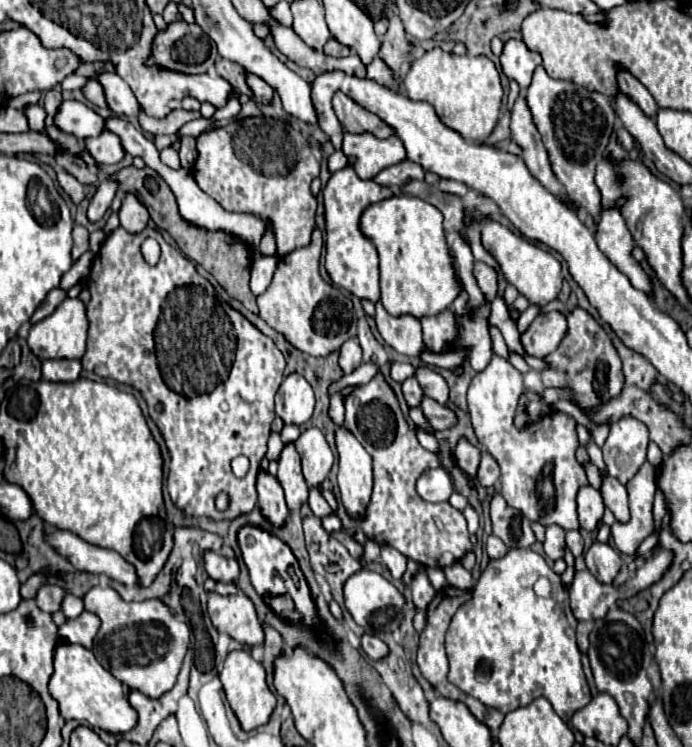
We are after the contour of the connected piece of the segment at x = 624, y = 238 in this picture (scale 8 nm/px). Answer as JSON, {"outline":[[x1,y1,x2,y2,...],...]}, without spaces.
{"outline":[[617,205,603,211,595,239,597,239,599,249,619,267,619,271,623,271,629,277,633,287,637,287,645,293,651,291,651,283,649,283,647,273,631,257,633,239,631,239,631,233,627,229,627,223,621,215,621,209]]}

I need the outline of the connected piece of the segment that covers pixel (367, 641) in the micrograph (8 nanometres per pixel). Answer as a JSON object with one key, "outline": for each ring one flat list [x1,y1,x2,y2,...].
{"outline":[[365,633,363,637,361,637,361,647,363,647,363,651,367,653,367,657,369,659,381,659,381,657,385,657,387,655,387,645,381,641,381,639,377,639,375,635,369,635,369,633]]}

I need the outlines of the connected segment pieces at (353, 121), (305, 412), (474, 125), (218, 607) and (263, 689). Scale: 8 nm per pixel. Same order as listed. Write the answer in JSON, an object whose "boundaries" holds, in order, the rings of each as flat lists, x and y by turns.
{"boundaries":[[[341,91,333,97,333,109,347,133,371,133,377,139,387,139,393,134,393,129,385,125,377,115,373,113,361,113,361,105,351,101]],[[291,373,283,379,275,395,275,413,285,423,301,425,311,419,315,405,315,395,311,385,299,373]],[[435,47,413,61,403,83,411,101,431,103,439,119,453,131,461,133,467,141,485,141,499,121,503,87,499,71,489,57,455,55]],[[209,593,207,613,209,613,209,619,215,625,215,629,223,631,223,633,229,633,235,641,239,641,243,645,261,645,263,643,261,621,255,613,253,601,245,593,235,593,235,595,227,595,227,597,217,595,217,593]],[[231,651,223,663,219,679,223,683,227,701,245,731,251,731,269,721,269,715,275,709,275,695,267,687,265,669,259,661,255,661,247,651]]]}

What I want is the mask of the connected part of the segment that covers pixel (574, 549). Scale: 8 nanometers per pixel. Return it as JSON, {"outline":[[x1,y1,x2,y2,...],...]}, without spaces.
{"outline":[[567,531,567,547,575,557,583,555,583,537,579,531]]}

